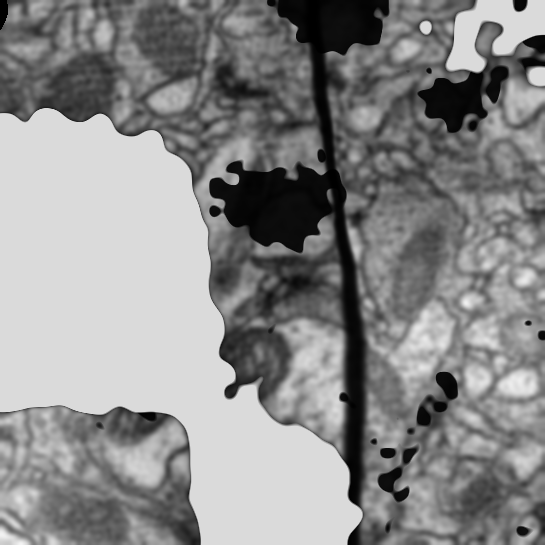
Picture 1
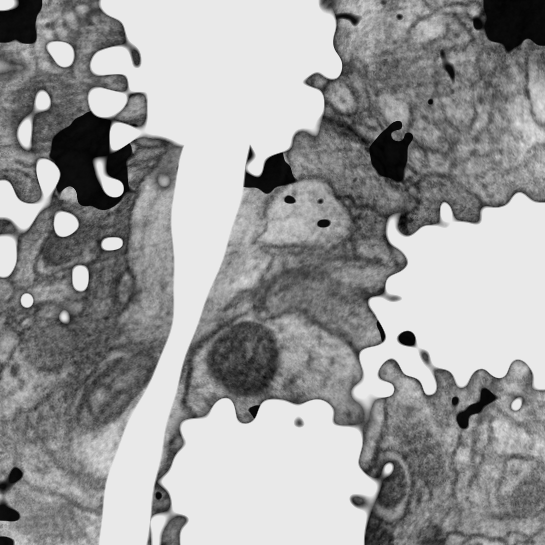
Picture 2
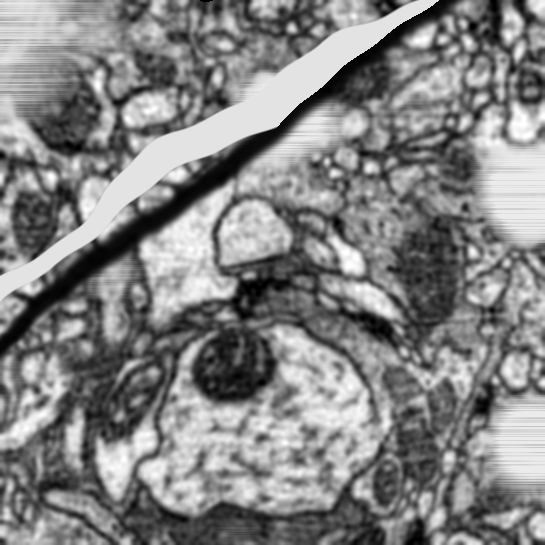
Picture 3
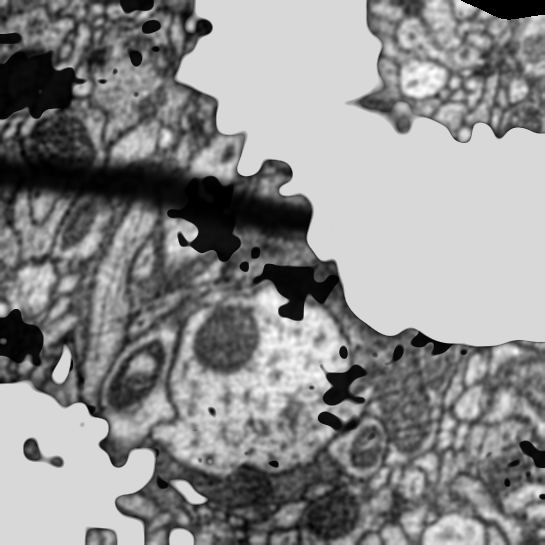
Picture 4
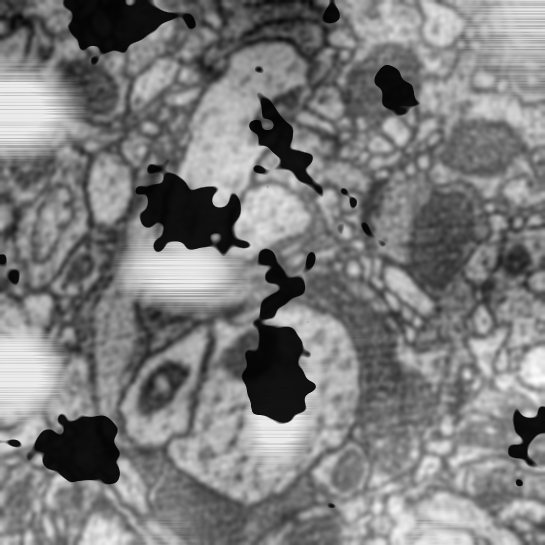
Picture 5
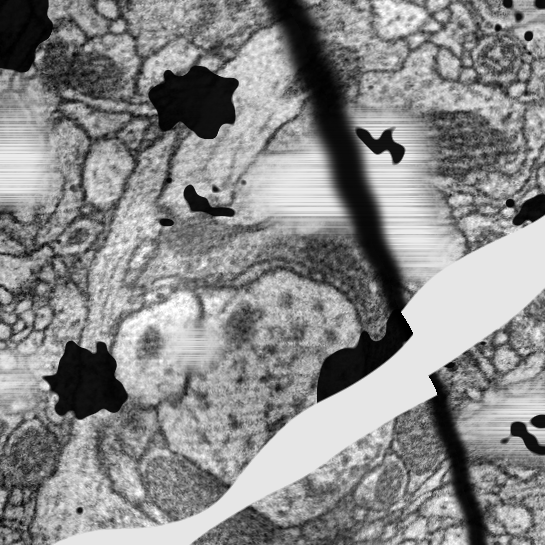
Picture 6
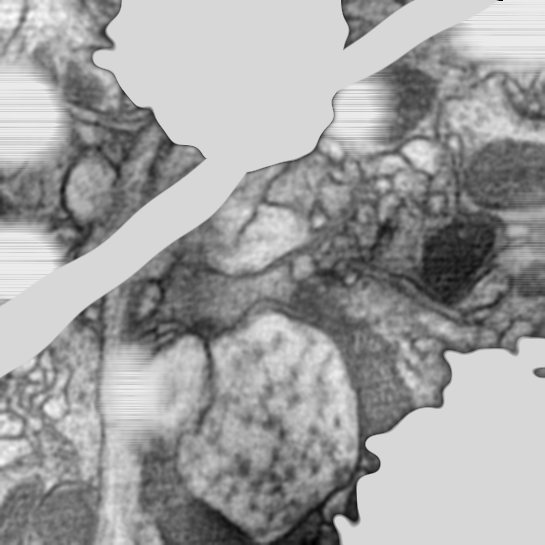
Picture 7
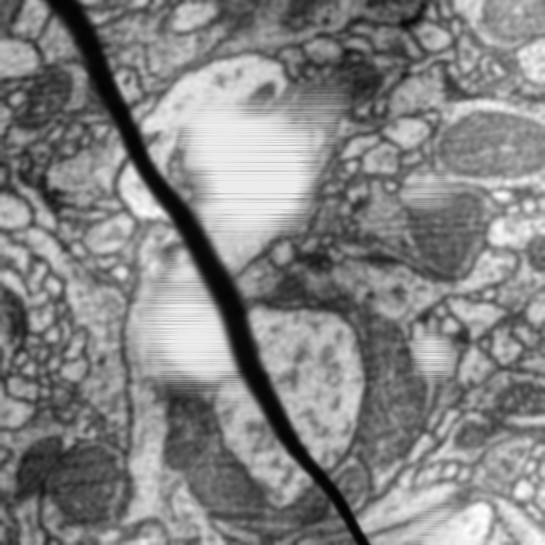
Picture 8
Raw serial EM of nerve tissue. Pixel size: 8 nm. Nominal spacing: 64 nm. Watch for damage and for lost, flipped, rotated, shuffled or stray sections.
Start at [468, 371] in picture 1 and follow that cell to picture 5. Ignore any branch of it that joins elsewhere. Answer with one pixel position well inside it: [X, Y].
[484, 350]

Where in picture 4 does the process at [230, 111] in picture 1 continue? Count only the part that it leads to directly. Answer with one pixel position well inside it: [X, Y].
[133, 73]

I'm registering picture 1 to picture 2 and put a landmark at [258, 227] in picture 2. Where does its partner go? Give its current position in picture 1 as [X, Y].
[245, 244]

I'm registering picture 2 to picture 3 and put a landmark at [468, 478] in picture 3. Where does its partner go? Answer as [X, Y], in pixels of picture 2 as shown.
[490, 480]

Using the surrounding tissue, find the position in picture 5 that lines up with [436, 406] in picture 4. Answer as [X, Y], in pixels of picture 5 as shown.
[416, 441]

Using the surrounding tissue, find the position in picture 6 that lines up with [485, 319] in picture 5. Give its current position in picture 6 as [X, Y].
[512, 356]

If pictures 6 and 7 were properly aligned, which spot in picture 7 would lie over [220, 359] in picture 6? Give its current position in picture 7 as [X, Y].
[226, 403]

